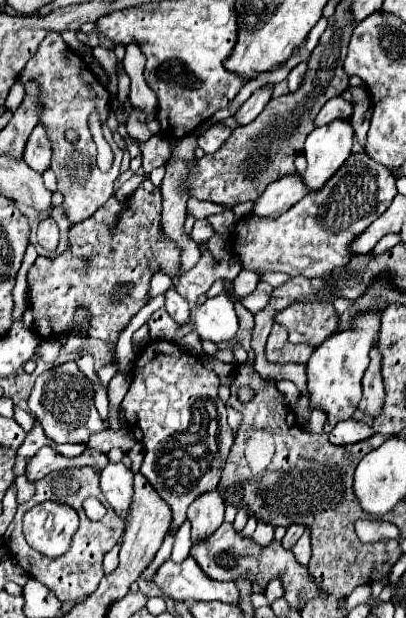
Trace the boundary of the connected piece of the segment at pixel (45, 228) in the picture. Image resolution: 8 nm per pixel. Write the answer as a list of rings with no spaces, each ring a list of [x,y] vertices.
[[[47,218],[39,224],[37,230],[37,242],[45,252],[55,252],[57,244],[59,244],[59,228],[55,224],[53,218]]]

